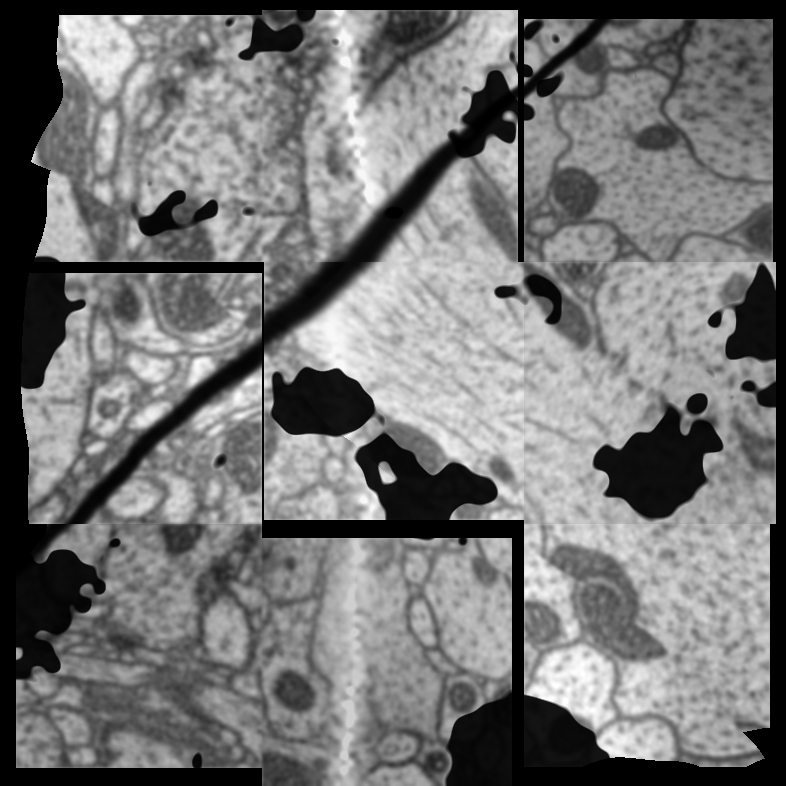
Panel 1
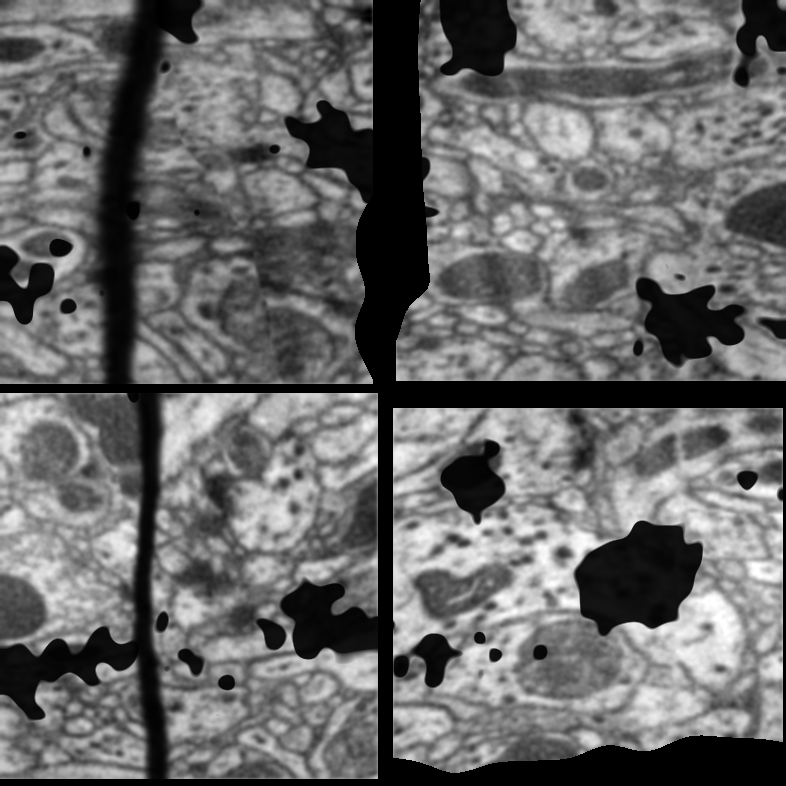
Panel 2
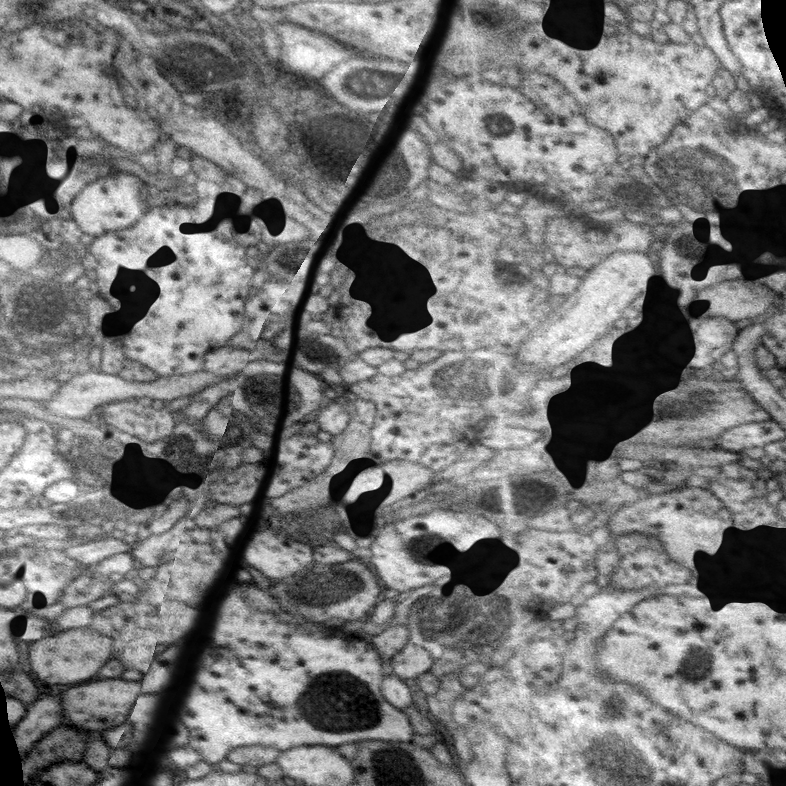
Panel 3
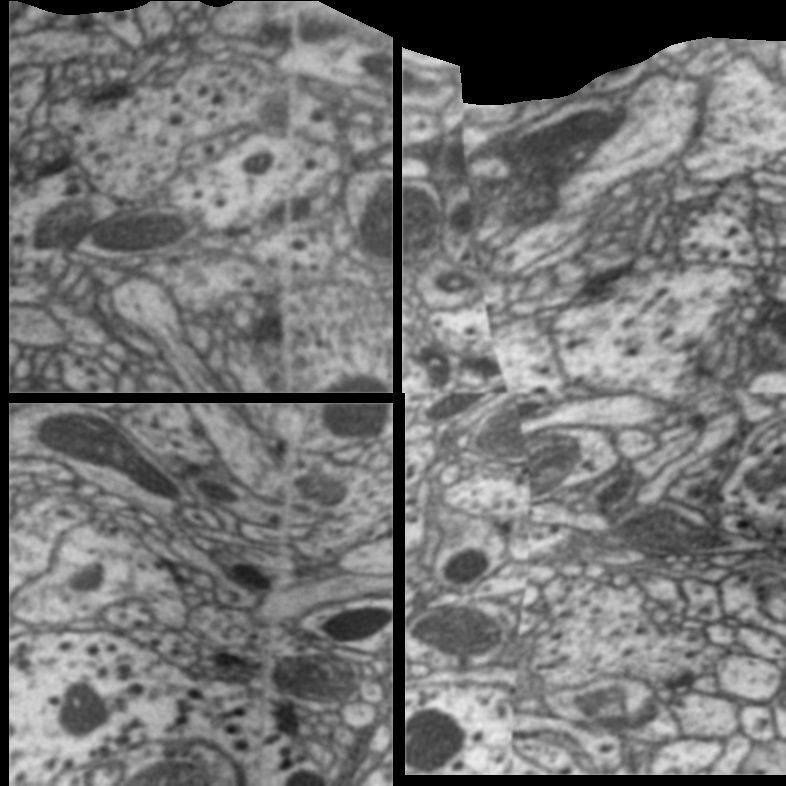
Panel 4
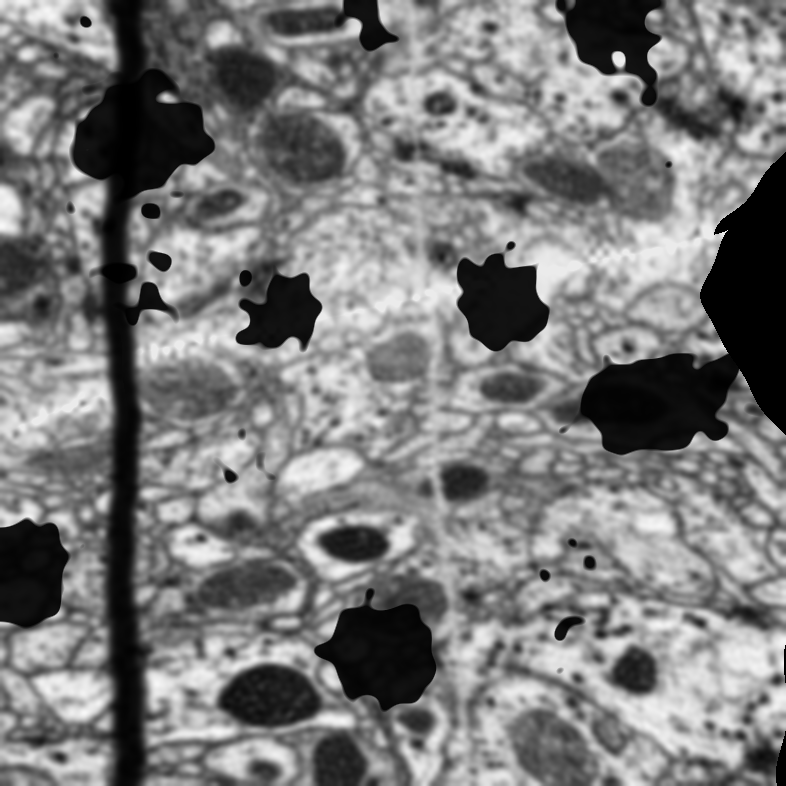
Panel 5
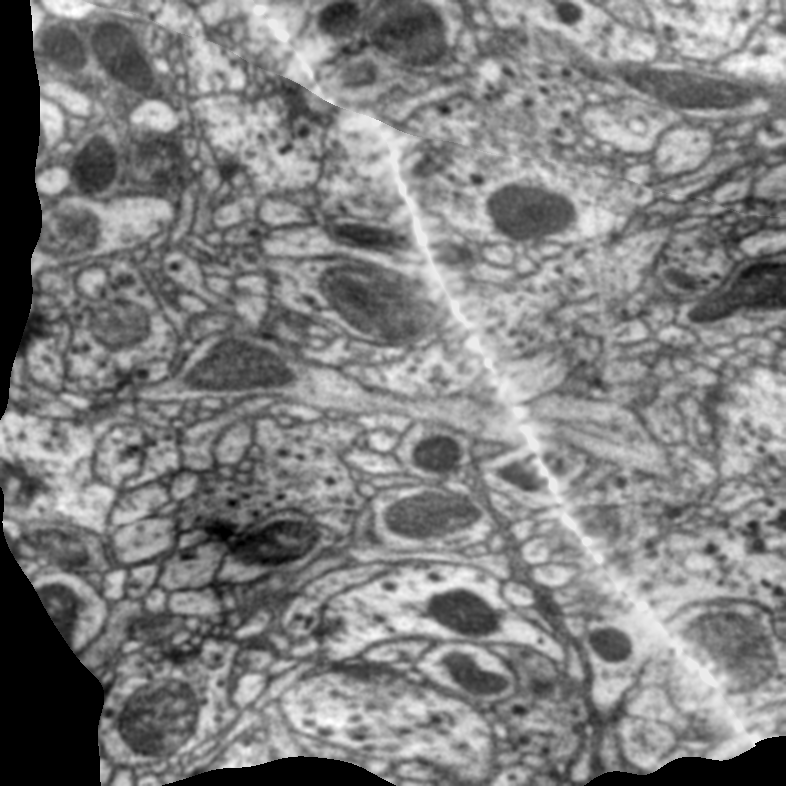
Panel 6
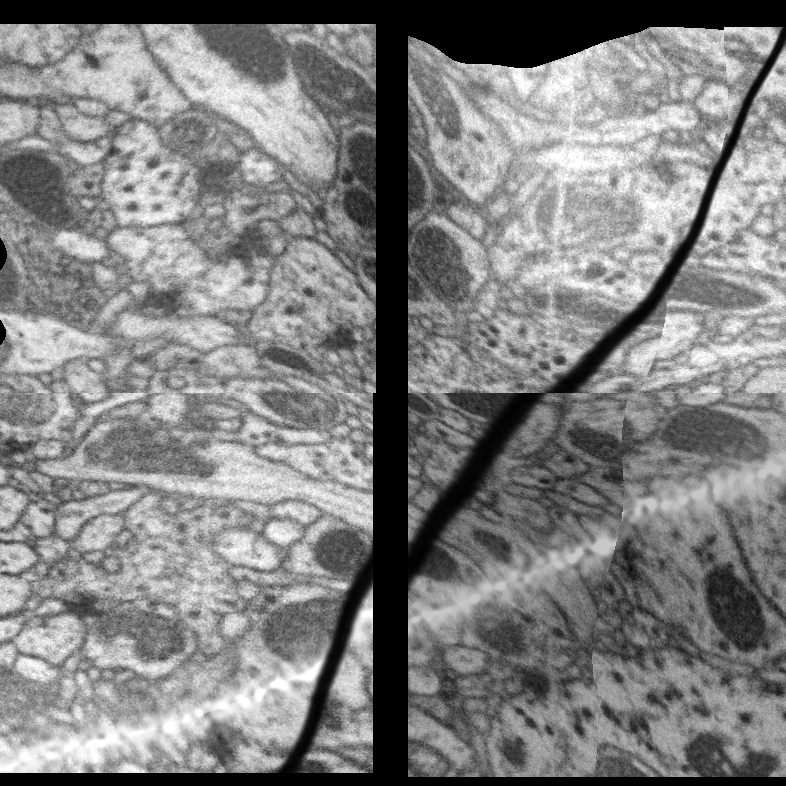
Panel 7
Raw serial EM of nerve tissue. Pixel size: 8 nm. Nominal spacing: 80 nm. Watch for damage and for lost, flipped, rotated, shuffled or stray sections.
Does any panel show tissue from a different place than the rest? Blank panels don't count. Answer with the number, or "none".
1

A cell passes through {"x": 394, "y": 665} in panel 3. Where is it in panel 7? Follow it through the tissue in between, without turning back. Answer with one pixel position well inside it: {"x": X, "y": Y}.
{"x": 464, "y": 662}

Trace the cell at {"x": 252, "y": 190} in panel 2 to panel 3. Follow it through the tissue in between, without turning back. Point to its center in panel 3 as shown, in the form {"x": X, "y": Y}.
{"x": 94, "y": 706}

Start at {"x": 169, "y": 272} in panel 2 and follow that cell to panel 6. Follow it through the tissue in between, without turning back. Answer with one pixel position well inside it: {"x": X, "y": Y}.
{"x": 248, "y": 687}

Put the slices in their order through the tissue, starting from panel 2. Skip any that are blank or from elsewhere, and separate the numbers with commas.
2, 7, 6, 4, 5, 3

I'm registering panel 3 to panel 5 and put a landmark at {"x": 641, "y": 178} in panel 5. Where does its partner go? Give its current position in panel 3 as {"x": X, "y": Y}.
{"x": 705, "y": 178}

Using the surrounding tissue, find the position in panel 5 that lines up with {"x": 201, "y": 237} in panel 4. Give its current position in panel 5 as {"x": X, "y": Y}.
{"x": 501, "y": 178}

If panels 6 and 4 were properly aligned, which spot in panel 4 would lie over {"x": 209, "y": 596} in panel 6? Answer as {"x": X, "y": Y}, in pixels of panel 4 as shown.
{"x": 680, "y": 750}

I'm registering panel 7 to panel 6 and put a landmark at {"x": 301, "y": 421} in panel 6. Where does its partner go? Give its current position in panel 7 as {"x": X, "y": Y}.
{"x": 188, "y": 509}

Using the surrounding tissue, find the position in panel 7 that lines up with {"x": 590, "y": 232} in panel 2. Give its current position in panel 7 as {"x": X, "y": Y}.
{"x": 618, "y": 404}

